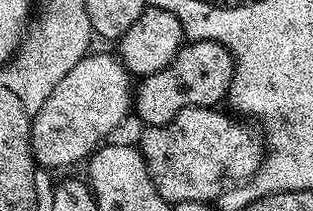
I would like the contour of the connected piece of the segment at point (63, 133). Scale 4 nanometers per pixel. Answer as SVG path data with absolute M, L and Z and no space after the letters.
M103 52L97 53L96 56L86 55L65 74L57 86L53 87L53 92L49 94L39 112L33 116L31 154L40 169L67 168L78 160L86 161L91 153L110 137L107 135L126 118L127 112L129 116L133 108L133 80L124 68L122 60L111 56L106 56Z

